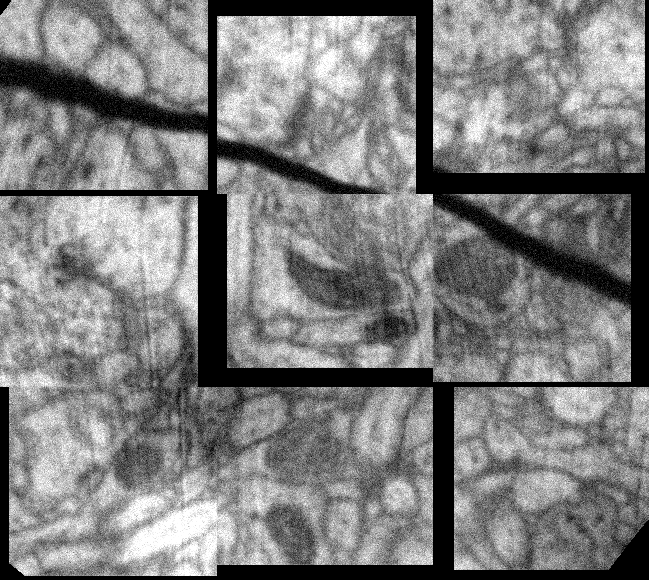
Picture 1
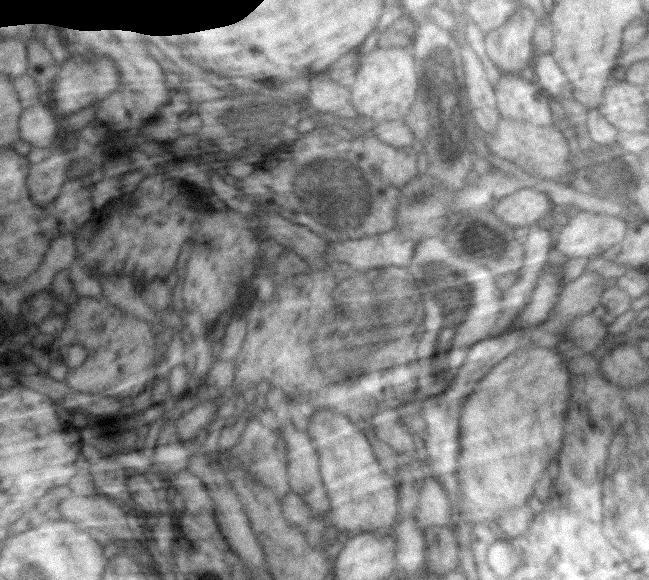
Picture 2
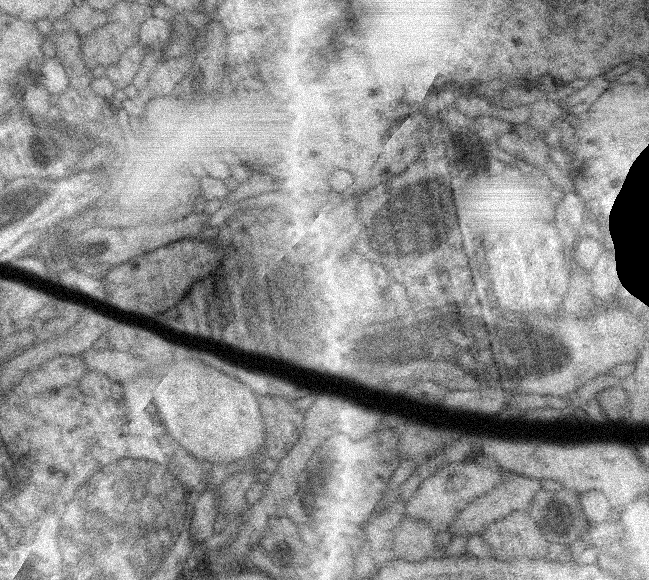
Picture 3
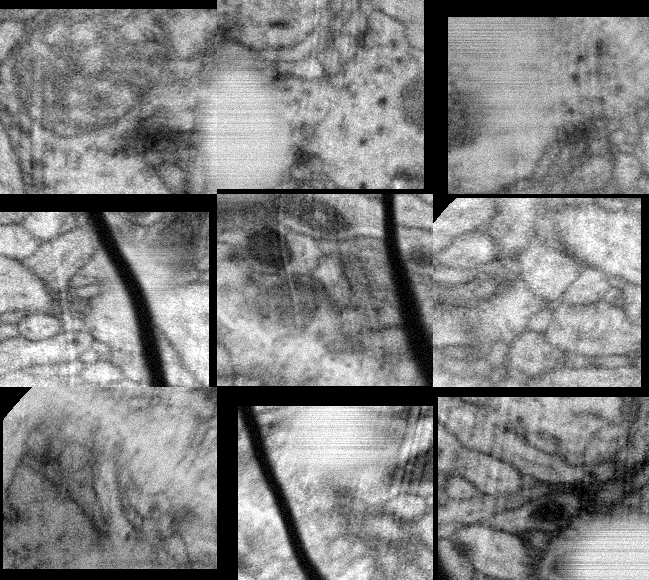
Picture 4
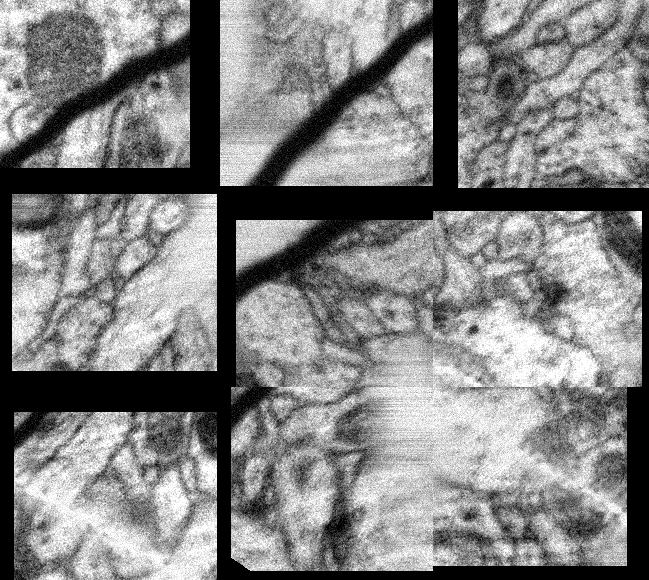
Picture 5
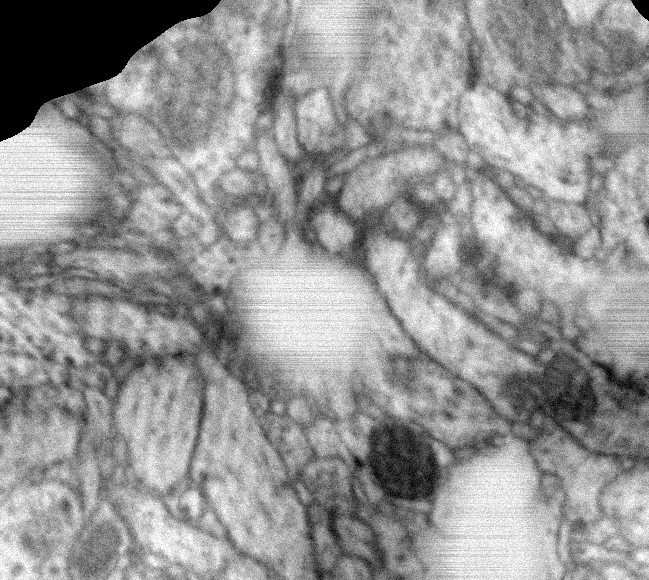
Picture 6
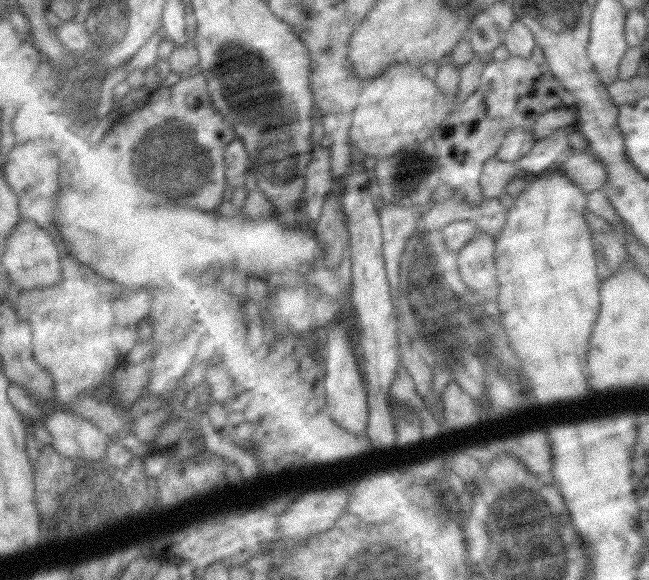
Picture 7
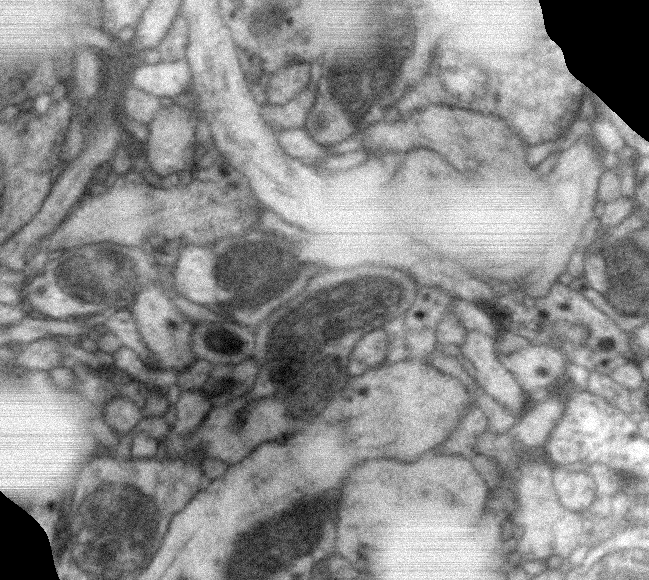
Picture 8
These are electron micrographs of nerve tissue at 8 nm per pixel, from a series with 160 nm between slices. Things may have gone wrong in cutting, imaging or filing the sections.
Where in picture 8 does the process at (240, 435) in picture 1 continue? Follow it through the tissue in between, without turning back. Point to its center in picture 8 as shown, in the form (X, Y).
(371, 347)

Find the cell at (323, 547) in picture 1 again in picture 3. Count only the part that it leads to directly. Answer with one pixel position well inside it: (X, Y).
(513, 536)

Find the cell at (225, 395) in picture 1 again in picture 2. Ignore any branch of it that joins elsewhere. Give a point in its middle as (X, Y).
(581, 295)

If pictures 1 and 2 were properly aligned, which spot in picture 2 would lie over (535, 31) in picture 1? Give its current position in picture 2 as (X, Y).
(60, 314)

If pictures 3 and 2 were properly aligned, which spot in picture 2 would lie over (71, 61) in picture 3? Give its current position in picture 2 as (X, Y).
(129, 538)

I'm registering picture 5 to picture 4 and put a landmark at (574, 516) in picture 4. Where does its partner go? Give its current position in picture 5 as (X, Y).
(494, 101)

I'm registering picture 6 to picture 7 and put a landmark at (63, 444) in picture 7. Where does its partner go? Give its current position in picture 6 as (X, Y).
(593, 88)

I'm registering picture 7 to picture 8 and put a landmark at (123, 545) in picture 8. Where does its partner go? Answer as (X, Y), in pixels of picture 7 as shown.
(536, 538)

